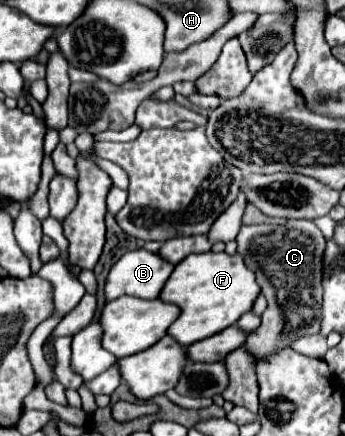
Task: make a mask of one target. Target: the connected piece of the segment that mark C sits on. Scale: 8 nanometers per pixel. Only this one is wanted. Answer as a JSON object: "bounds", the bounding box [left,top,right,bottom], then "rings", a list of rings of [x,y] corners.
{"bounds":[237,221,327,361],"rings":[[[287,221],[285,225],[243,225],[237,235],[237,251],[255,271],[261,293],[267,299],[261,325],[249,335],[245,349],[257,361],[289,347],[295,339],[315,335],[321,329],[323,303],[323,253],[327,239],[313,221]]]}

